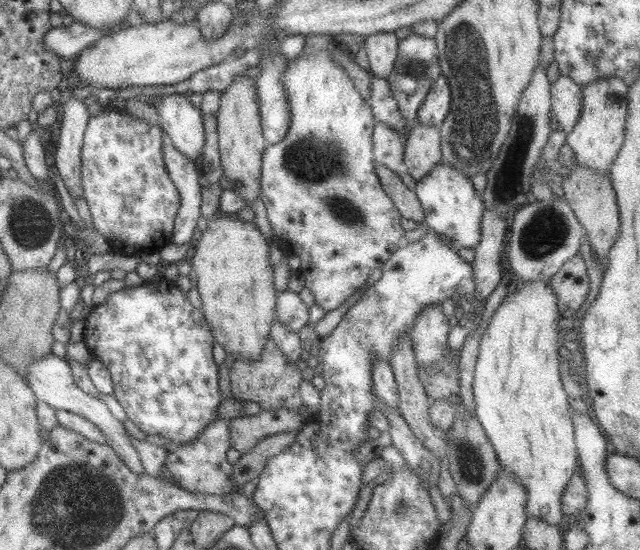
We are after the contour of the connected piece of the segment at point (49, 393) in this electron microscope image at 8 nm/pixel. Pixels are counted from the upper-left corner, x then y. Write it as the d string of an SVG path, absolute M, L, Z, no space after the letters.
M50 353L42 357L42 359L32 361L26 367L26 384L32 390L37 401L44 402L55 410L66 410L67 412L82 416L82 418L94 424L102 432L102 435L105 436L105 446L112 447L115 454L127 465L127 468L133 474L142 475L143 467L136 453L136 448L130 445L122 421L116 420L109 412L106 404L98 397L85 394L76 387L72 373L70 372L70 365L68 365L66 358L61 359Z

